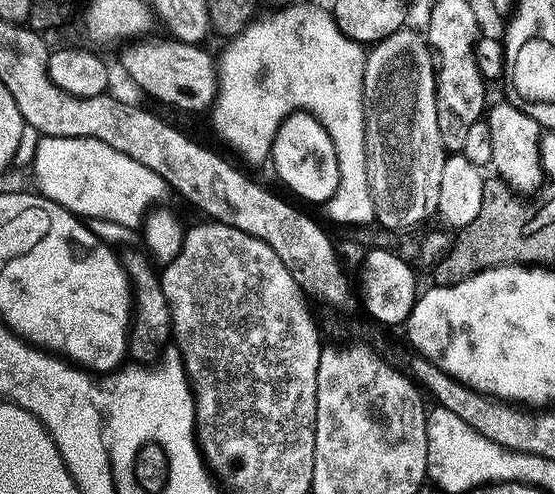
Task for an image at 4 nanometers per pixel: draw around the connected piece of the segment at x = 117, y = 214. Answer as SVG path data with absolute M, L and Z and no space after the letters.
M44 137L38 143L33 165L40 194L81 219L89 217L140 230L149 212L164 204L165 197L171 193L165 178L105 142Z

